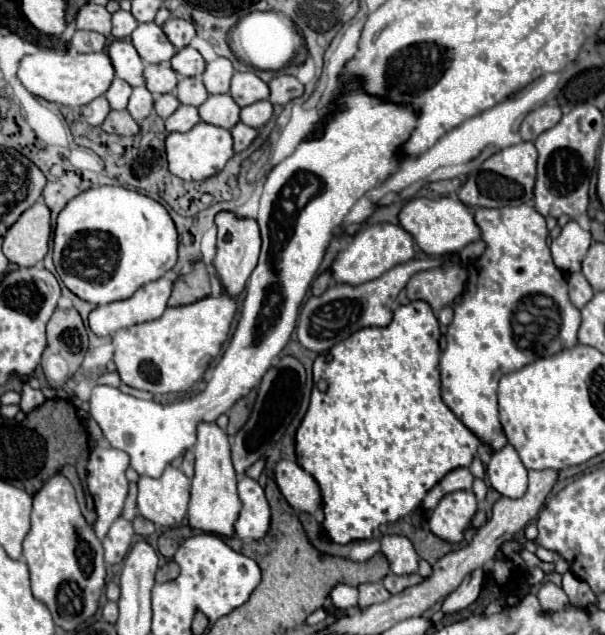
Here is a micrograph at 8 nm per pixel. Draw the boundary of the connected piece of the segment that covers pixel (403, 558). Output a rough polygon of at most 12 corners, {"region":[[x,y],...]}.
{"region":[[383,536],[381,552],[393,574],[417,572],[417,556],[409,538]]}

